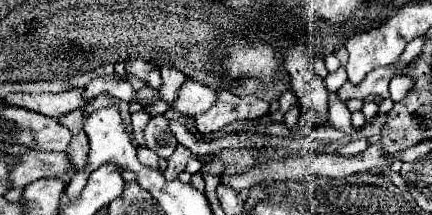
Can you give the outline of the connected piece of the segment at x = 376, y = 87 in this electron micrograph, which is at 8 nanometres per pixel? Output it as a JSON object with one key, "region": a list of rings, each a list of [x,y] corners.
{"region":[[[388,65],[388,67],[380,67],[376,71],[370,71],[364,79],[364,83],[360,83],[360,87],[352,87],[352,85],[342,85],[336,95],[340,101],[346,101],[350,97],[360,97],[360,99],[366,99],[368,95],[376,95],[376,97],[390,97],[390,91],[388,91],[388,83],[392,77],[396,75],[406,75],[408,73],[408,65],[404,67],[394,67],[394,65]]]}

